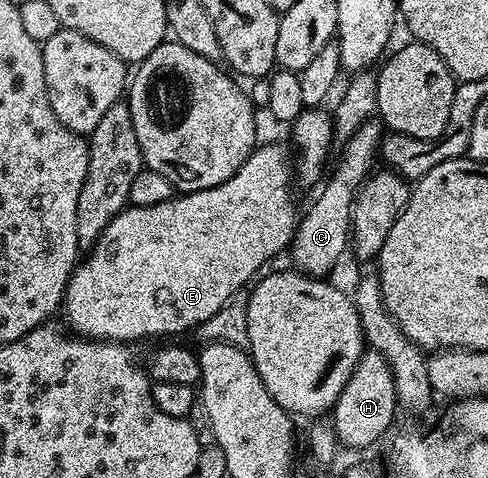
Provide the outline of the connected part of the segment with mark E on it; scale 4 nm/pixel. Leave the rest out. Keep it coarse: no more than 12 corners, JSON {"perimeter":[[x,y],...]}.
{"perimeter":[[291,154],[130,205],[63,299],[82,338],[196,331],[290,249]]}

